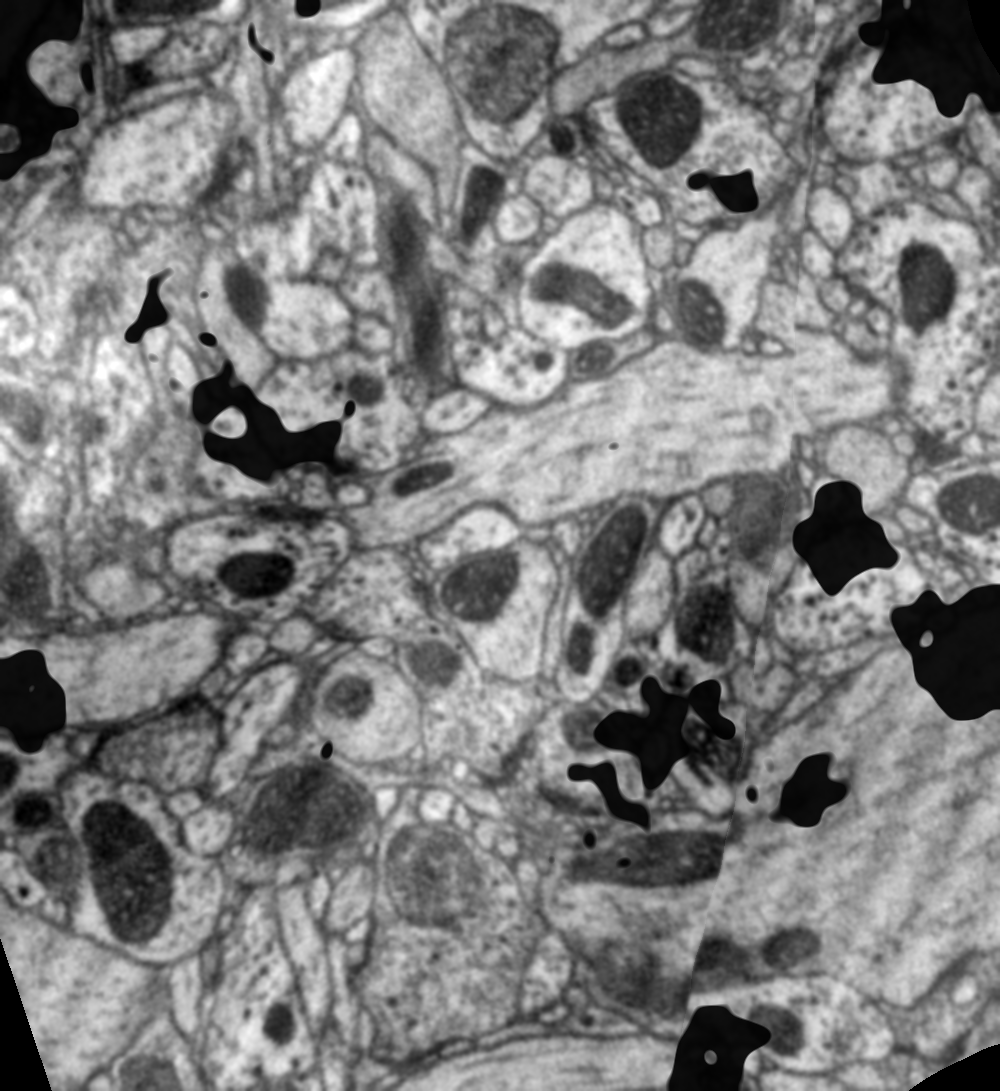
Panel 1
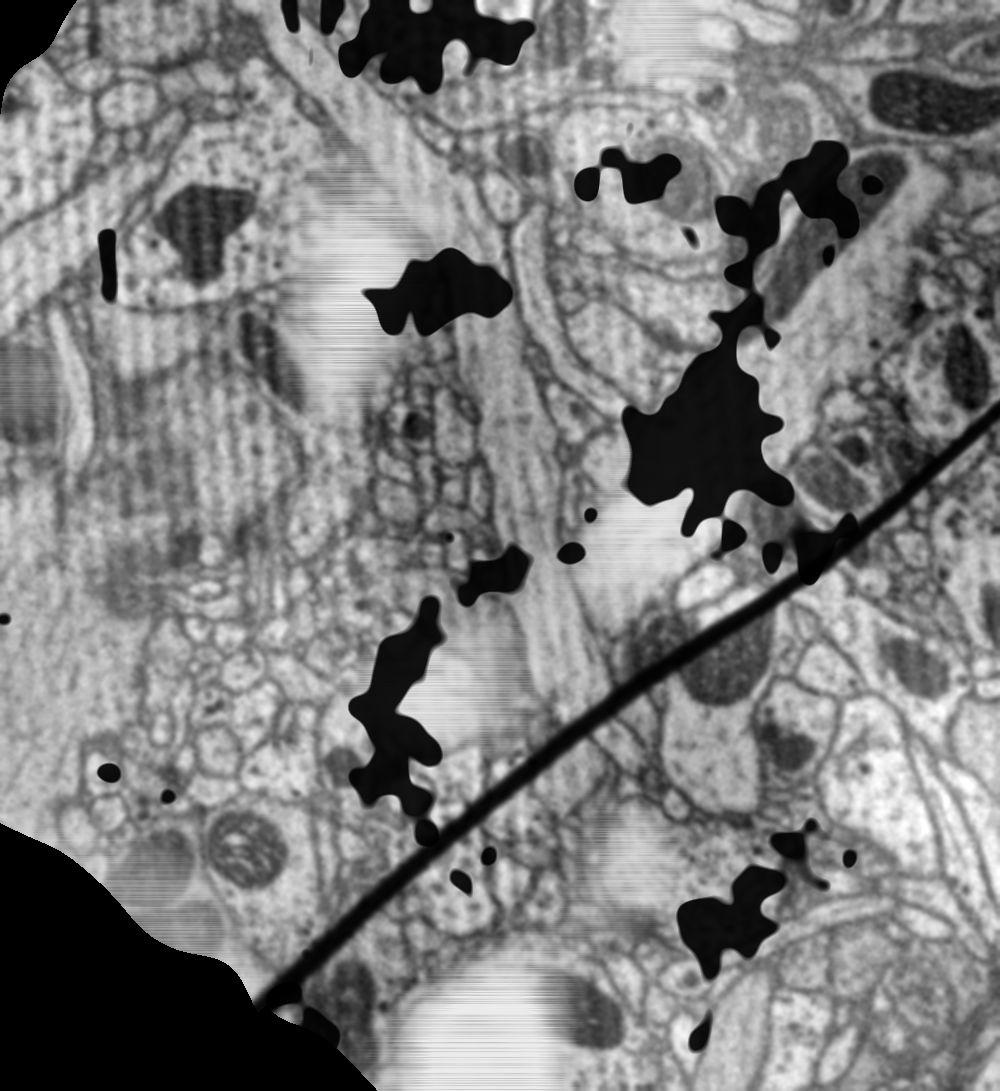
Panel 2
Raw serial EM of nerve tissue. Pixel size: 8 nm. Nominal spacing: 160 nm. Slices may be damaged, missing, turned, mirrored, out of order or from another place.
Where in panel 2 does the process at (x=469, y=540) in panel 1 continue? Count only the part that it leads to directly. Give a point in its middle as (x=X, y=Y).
(x=525, y=239)

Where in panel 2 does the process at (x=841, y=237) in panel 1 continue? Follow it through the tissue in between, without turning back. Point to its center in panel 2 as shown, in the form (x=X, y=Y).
(x=510, y=882)

